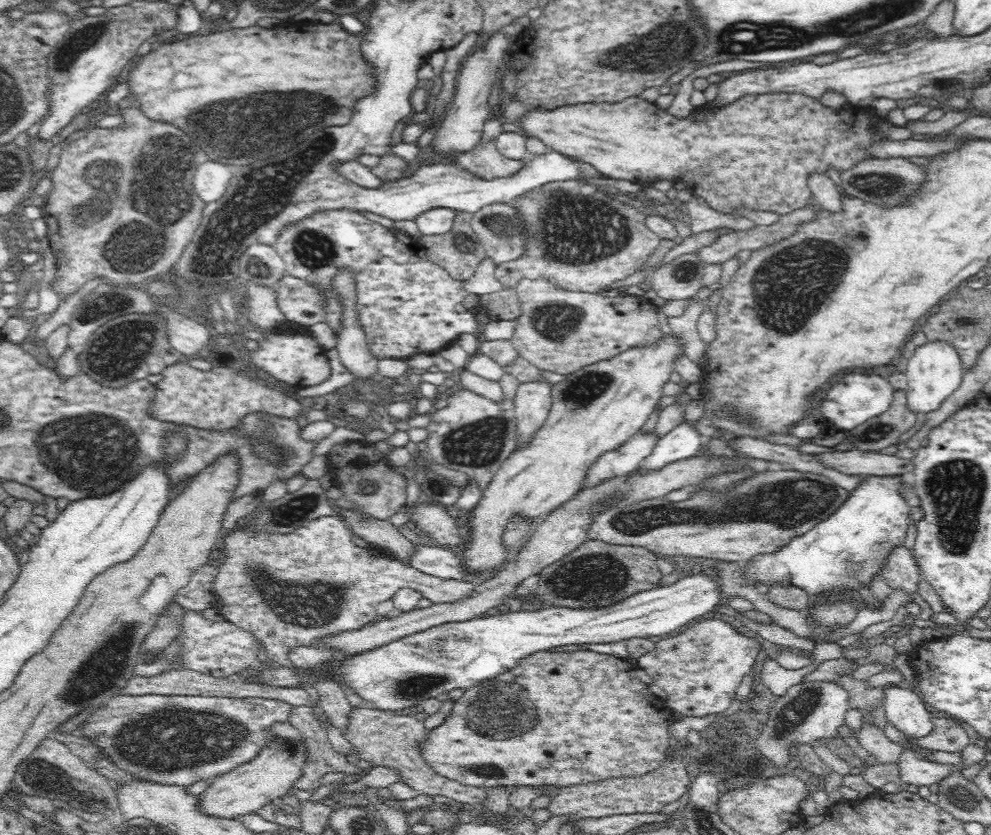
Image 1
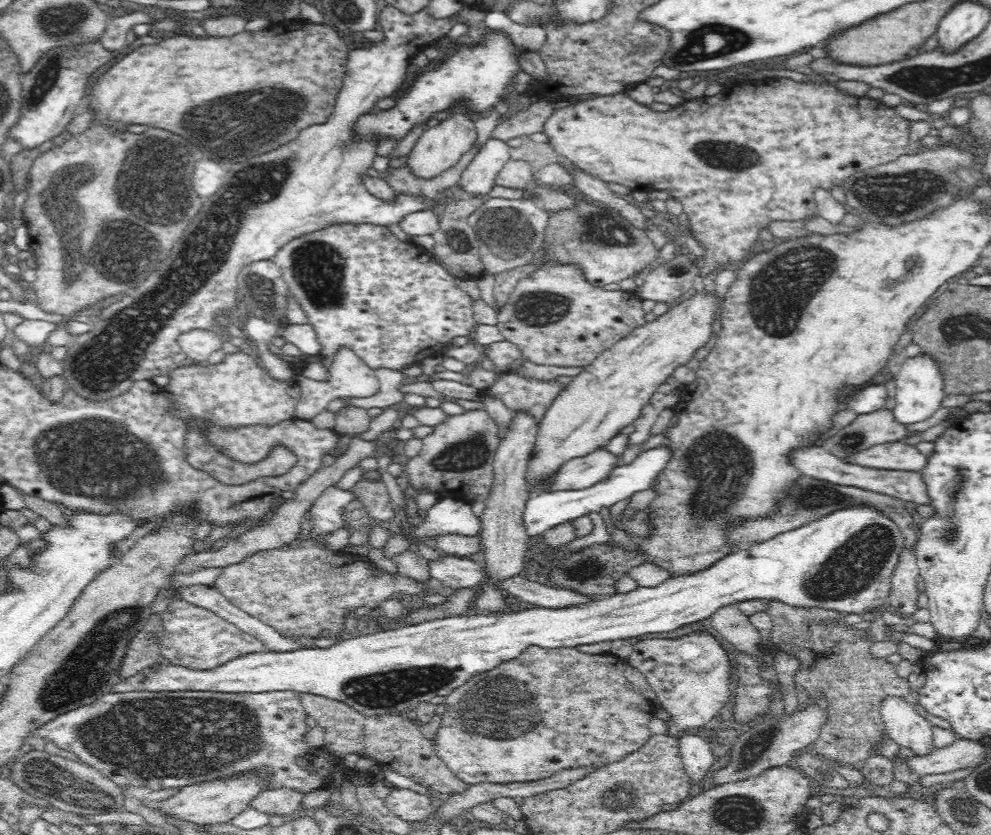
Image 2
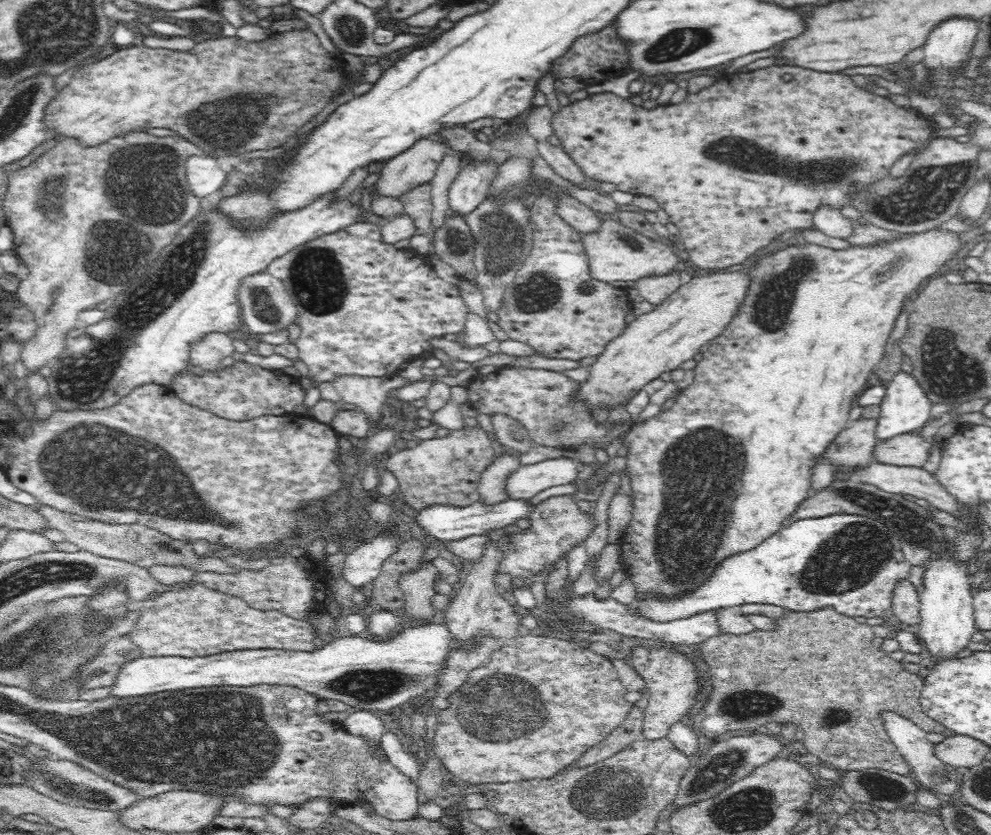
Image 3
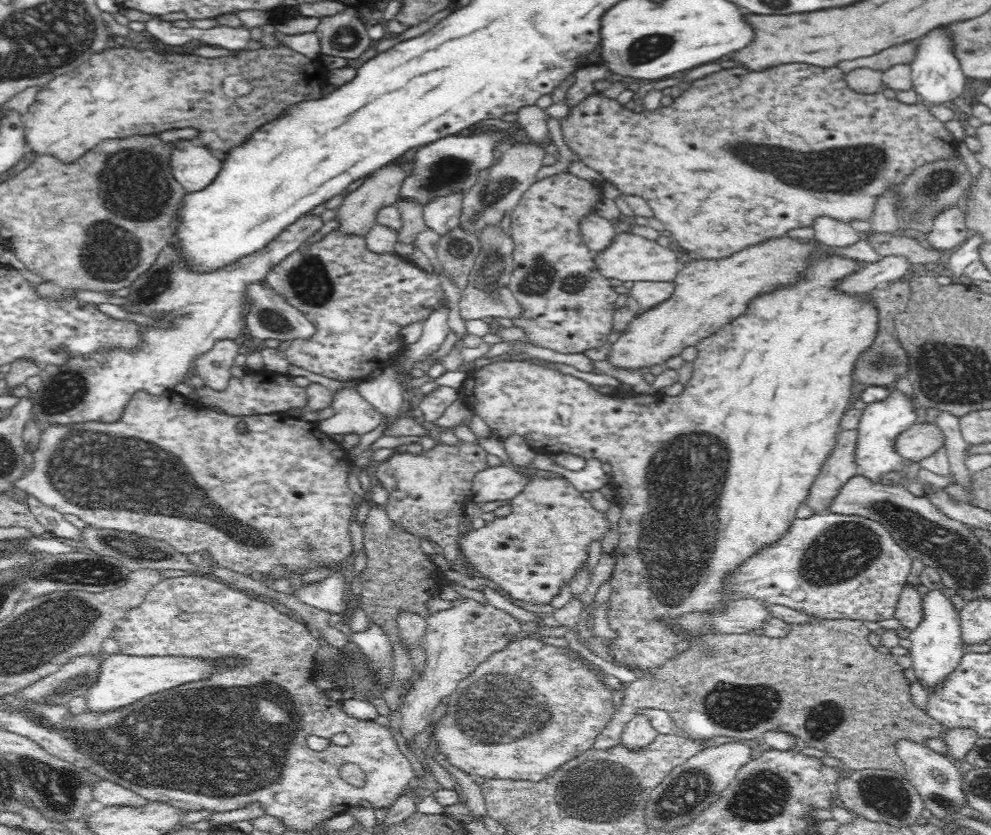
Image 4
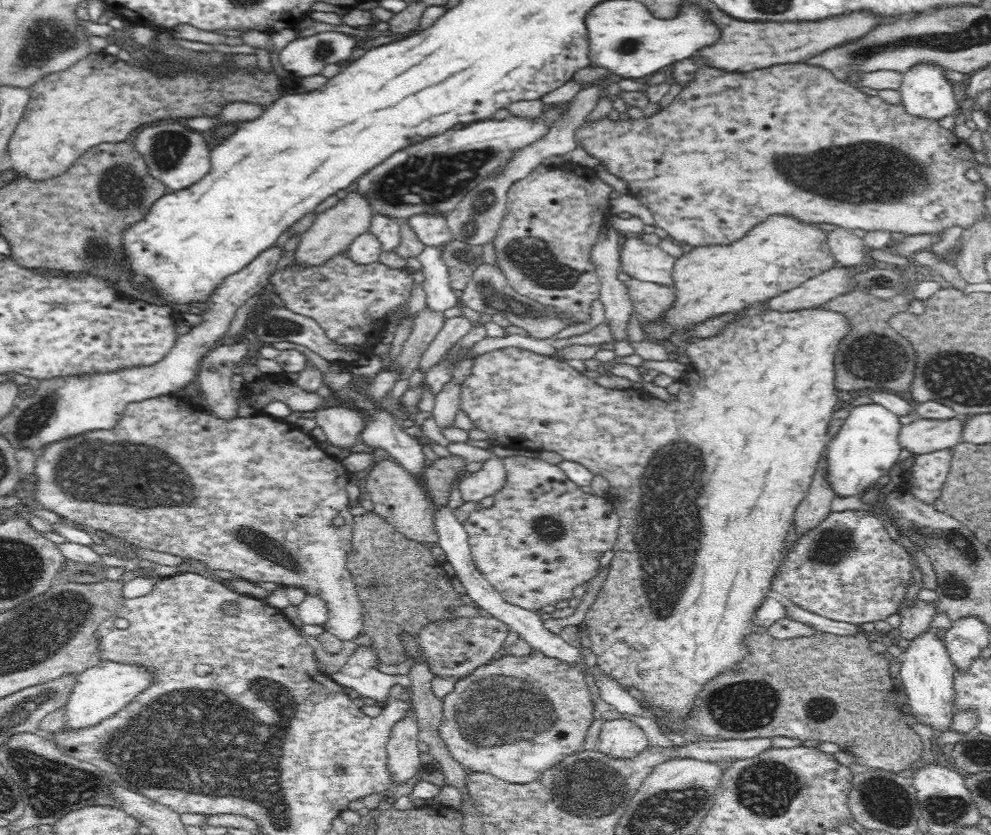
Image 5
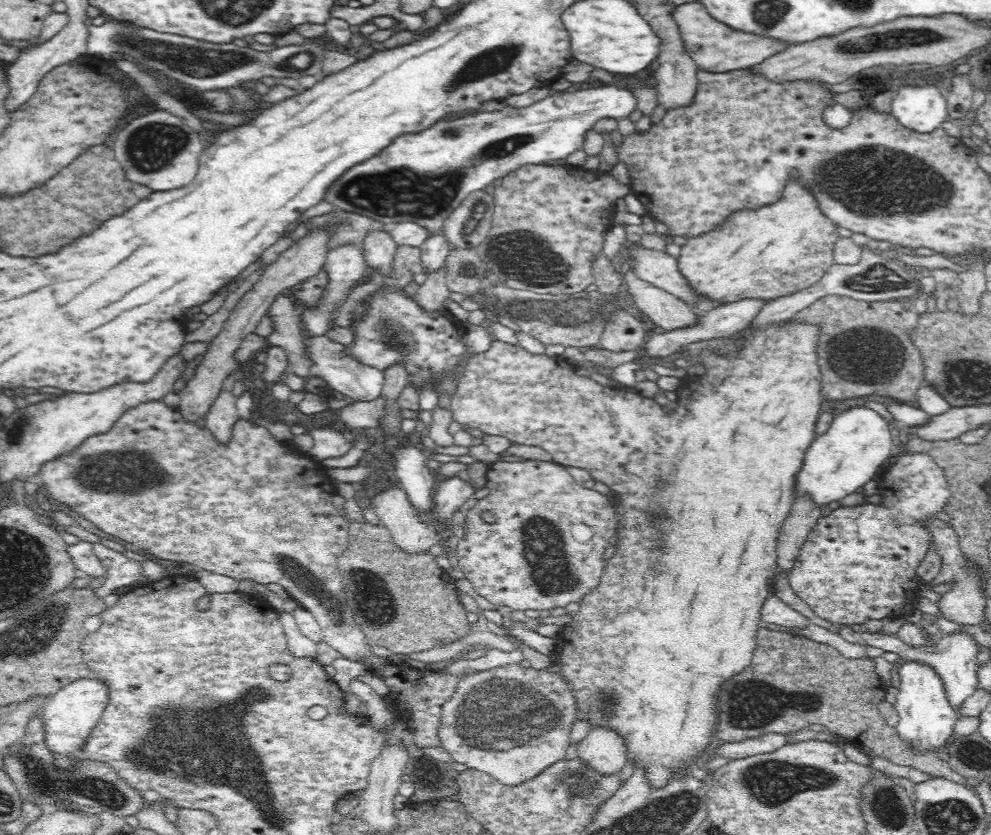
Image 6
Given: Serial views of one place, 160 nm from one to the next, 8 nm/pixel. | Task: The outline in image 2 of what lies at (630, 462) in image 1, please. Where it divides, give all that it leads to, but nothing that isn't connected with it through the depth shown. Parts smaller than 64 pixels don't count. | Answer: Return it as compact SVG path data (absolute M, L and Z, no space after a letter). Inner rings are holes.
M597 449L586 456L564 462L556 472L542 477L538 484L528 485L530 493L584 490L606 480L614 468L623 465L621 458L605 449Z

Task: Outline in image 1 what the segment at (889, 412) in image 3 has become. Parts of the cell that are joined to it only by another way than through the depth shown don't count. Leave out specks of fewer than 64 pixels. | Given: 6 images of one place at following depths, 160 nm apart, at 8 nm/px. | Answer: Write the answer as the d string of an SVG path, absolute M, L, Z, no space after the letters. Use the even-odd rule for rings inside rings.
M927 342L919 347L908 360L903 371L906 379L906 408L915 415L923 417L942 406L942 402L958 388L963 372L957 352L947 342Z

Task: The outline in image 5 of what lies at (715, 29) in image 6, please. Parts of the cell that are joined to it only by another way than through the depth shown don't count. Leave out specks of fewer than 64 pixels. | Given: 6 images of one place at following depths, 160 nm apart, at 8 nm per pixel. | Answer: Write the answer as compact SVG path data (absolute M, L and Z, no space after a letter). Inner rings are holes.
M715 7L706 9L706 19L718 29L718 40L710 46L704 46L695 52L698 60L706 67L712 67L726 72L750 72L754 68L766 68L780 64L792 64L822 52L828 46L840 44L842 40L850 40L852 36L864 34L870 26L880 22L874 16L854 14L838 20L826 20L826 22L808 22L808 24L746 24L732 20Z

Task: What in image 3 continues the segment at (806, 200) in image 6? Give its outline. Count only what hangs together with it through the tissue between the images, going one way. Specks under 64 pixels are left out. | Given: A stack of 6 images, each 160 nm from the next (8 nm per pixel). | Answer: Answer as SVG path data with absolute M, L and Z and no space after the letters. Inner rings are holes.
M719 270L712 274L692 276L686 284L681 284L672 291L660 304L654 305L654 310L646 314L640 314L626 328L613 338L605 349L597 355L594 364L588 366L588 379L580 386L580 396L586 399L588 407L602 408L602 406L614 406L625 404L642 388L648 388L648 384L658 378L663 372L680 368L679 366L694 357L702 346L713 338L720 336L726 326L732 322L734 315L740 311L746 298L749 284L752 282L747 270Z

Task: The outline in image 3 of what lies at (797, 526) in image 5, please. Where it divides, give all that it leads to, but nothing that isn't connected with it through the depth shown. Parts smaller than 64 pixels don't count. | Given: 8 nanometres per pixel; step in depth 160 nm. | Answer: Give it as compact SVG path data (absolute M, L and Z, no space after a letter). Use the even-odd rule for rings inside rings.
M874 418L858 419L842 430L825 450L823 458L835 468L835 482L853 479L854 472L878 462L875 456L878 442L874 431Z

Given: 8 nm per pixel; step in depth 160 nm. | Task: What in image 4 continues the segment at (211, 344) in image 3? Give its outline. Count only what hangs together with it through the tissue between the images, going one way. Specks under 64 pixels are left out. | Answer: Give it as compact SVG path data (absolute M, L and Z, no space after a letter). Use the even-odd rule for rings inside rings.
M220 340L194 360L194 372L202 378L205 386L216 392L224 392L228 388L233 377L230 368L234 366L234 358L240 352L239 344L235 340Z

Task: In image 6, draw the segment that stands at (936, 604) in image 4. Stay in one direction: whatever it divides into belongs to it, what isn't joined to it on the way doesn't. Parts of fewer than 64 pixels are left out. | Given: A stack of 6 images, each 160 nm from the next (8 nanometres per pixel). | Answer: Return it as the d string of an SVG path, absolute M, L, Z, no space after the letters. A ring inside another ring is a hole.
M915 662L902 664L898 672L900 685L893 709L898 714L895 735L899 738L899 742L914 754L946 749L960 716L946 698L941 678L936 676L933 668Z

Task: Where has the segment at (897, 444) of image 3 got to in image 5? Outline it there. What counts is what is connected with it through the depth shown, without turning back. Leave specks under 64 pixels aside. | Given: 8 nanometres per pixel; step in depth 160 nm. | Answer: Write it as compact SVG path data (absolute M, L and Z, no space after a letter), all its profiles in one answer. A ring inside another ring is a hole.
M957 414L945 419L916 419L912 423L902 425L898 435L899 444L914 455L951 448L961 441L968 417Z

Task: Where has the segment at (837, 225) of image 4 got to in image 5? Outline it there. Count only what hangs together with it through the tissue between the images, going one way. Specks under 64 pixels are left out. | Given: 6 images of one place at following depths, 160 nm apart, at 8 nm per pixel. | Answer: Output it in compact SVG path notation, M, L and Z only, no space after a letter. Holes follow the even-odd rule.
M838 227L827 232L828 245L834 258L844 267L853 268L861 264L864 257L863 239L854 235L851 229Z

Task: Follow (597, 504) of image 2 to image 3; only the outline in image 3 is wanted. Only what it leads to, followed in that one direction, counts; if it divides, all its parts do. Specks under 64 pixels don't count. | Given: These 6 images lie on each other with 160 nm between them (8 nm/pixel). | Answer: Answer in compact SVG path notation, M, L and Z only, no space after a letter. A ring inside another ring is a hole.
M512 499L495 503L486 503L486 501L479 500L474 501L465 508L444 506L443 504L434 505L416 514L416 523L421 529L424 529L426 535L438 540L438 543L454 542L472 535L486 535L490 530L515 525L516 521L526 519L531 509L530 502ZM388 532L356 547L344 558L342 580L354 586L367 586L379 573L381 562L394 554L398 542L400 536L397 532Z

